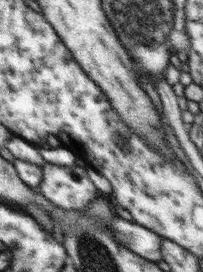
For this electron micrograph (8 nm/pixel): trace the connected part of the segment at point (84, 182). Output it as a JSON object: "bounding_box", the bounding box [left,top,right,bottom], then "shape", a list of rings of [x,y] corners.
{"bounding_box":[39,163,100,211],"shape":[[[45,163],[39,191],[51,204],[65,210],[84,211],[100,193],[92,183],[87,171],[73,167]]]}

